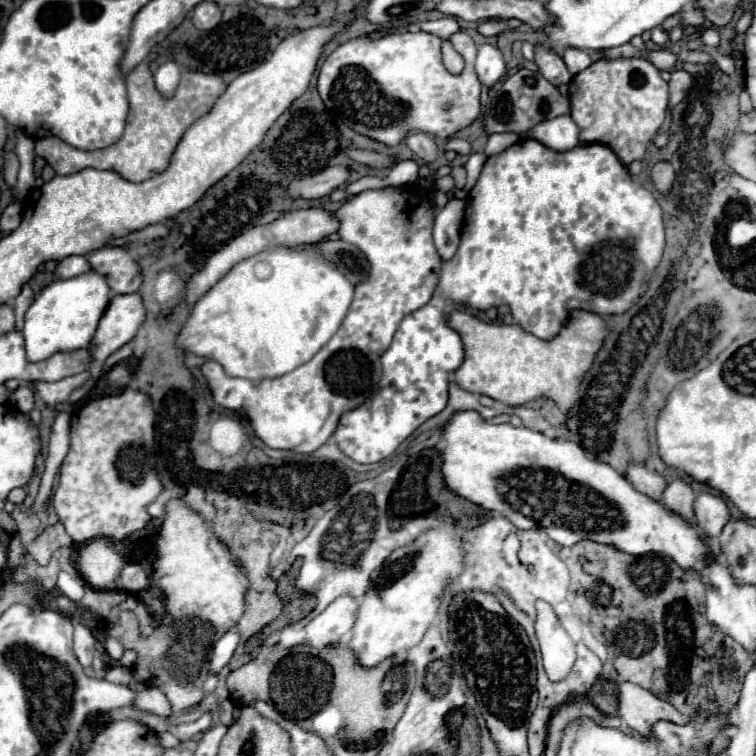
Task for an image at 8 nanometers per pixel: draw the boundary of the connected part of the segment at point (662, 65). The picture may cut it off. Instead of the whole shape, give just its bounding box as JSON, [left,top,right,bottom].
[649,50,675,72]

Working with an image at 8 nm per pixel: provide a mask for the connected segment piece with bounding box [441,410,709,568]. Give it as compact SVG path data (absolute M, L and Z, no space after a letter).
M475 410L455 412L445 424L441 438L441 472L447 488L485 510L499 512L517 528L527 528L529 518L533 522L529 526L547 528L547 536L561 546L573 546L579 540L595 540L601 544L613 544L619 550L635 556L663 552L669 554L681 568L697 568L703 564L703 558L709 556L709 550L703 544L705 536L683 516L665 510L661 502L637 492L625 476L605 462L591 460L575 442L553 440L525 426L515 428L511 424L489 424Z

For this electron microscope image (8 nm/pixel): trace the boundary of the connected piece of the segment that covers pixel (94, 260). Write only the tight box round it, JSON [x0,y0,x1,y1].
[87,246,143,294]

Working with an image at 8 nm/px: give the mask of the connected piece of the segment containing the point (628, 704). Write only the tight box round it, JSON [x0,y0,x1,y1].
[617,682,689,736]

